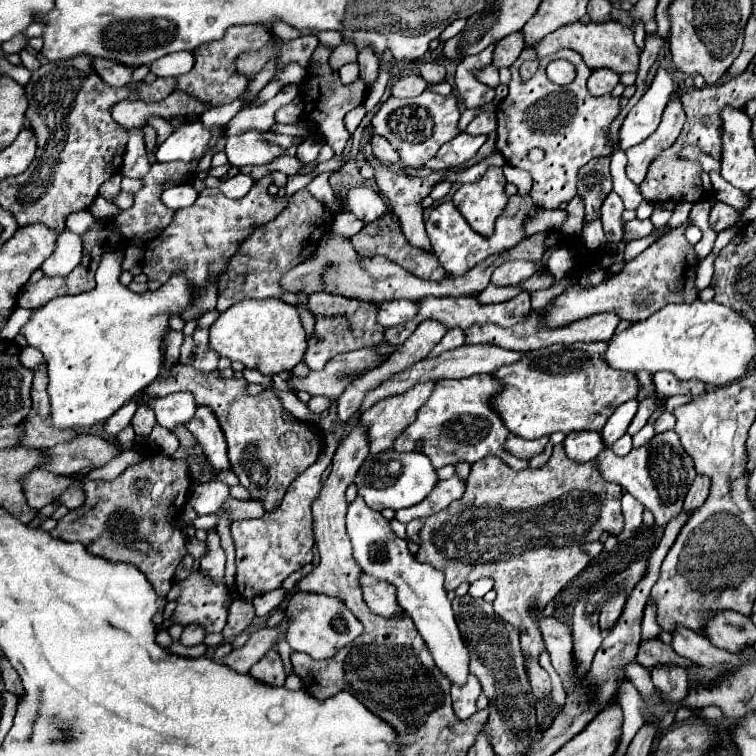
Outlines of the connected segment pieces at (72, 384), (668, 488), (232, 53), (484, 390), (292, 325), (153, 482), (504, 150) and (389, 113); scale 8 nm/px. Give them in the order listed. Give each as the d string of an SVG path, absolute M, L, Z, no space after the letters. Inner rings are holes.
M109 252L101 258L101 264L95 274L96 286L91 292L67 294L49 300L47 304L33 310L29 322L21 328L27 344L37 348L47 360L47 394L51 400L51 424L59 430L65 428L89 428L99 422L105 422L115 414L125 402L135 398L147 384L151 384L163 366L165 334L169 332L167 320L169 312L179 314L193 300L193 288L187 284L183 274L173 274L157 292L135 294L119 282L124 259L123 252Z
M673 430L655 434L651 442L641 448L633 448L625 458L615 456L609 448L605 448L595 460L599 462L599 472L603 478L621 484L625 492L633 494L647 510L653 512L655 524L659 526L665 526L683 510L687 490L697 476L691 456L687 456L685 448L679 446L679 436Z
M245 24L245 26L227 28L223 40L217 40L217 42L211 42L211 44L201 44L199 48L195 48L195 52L193 52L195 68L191 68L191 72L177 78L175 90L187 92L189 96L199 98L199 102L205 102L205 104L211 104L211 106L229 104L237 98L243 98L245 102L253 102L255 96L245 96L251 80L247 80L245 76L241 76L237 72L235 60L243 52L265 48L267 42L271 42L271 40L273 40L273 32L267 32L267 28L263 28L263 24Z
M475 374L461 380L435 382L435 390L423 404L423 408L419 408L417 420L405 428L405 432L395 440L393 448L397 452L415 452L415 444L423 442L421 450L425 456L429 456L435 468L457 462L475 464L485 456L499 456L505 464L509 464L515 470L527 468L529 460L519 460L503 450L503 442L509 430L489 406L491 396L495 396L499 390L501 384L489 374Z
M279 298L243 300L231 306L211 326L209 344L219 356L239 360L247 368L255 368L269 376L291 372L303 360L303 352L307 350L307 338L297 308Z
M149 448L143 460L129 466L119 478L85 482L85 504L77 510L71 510L49 534L65 542L81 542L87 552L91 552L93 556L101 556L109 562L133 564L147 576L155 592L165 598L175 580L175 566L187 554L185 536L181 530L175 530L171 526L171 520L185 504L189 486L191 478L187 462L173 460L171 456ZM141 524L145 524L147 532L139 528ZM135 540L147 540L151 544L151 552L141 554L131 550L129 546Z
M525 48L519 60L511 66L511 74L509 96L497 108L497 150L503 154L507 164L523 168L533 176L531 200L535 200L539 208L559 208L563 202L569 202L575 196L579 168L591 158L613 154L609 130L621 112L621 98L613 98L611 94L599 98L591 96L587 90L591 68L587 68L581 56L573 50L559 50L553 56L537 58L531 48ZM557 58L565 58L577 68L577 78L567 86L567 92L563 86L553 84L545 74L545 66ZM525 60L539 60L537 72L527 82L523 82L519 76L519 68ZM533 148L541 148L545 152L543 160L537 164L527 158Z
M423 92L417 98L389 98L381 110L375 114L373 118L373 130L375 134L387 138L391 142L391 146L399 152L401 162L405 166L413 166L413 168L421 168L427 160L431 160L435 156L435 152L447 142L453 140L459 130L457 130L457 122L461 118L459 112L459 102L455 96L441 96L437 92Z

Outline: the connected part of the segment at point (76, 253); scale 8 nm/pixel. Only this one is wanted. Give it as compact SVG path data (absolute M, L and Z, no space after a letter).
M69 230L59 234L55 252L43 262L45 276L67 276L81 262L81 238Z

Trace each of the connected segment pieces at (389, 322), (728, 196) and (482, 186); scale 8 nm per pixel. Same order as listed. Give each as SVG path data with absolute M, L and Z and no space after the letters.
M389 300L387 304L377 304L379 308L379 324L381 326L395 326L405 320L411 320L418 310L418 304L410 300Z
M709 172L709 176L711 176L711 184L713 184L715 192L717 192L717 198L719 198L721 202L733 206L733 208L739 210L739 212L743 212L743 210L749 206L749 200L745 198L745 194L743 194L741 190L733 188L731 184L727 184L727 182L721 178L721 174Z
M489 168L479 182L463 184L455 192L455 206L475 232L483 236L491 236L491 232L495 232L495 220L501 216L509 200L505 184L507 180L501 168Z

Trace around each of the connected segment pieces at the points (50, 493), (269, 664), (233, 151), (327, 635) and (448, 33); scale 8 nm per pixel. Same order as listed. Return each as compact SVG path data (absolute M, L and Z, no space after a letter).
M39 468L39 472L31 472L31 476L23 480L23 494L27 496L27 504L31 504L31 508L41 510L63 494L71 482L73 478L69 476L55 476Z
M271 648L249 672L251 678L255 678L261 684L269 686L283 686L285 684L285 672L283 672L283 662L277 654L275 648Z
M245 130L239 136L227 136L225 154L229 164L233 166L247 166L247 164L269 164L271 160L285 154L285 148L269 144L265 134L259 130Z
M297 592L289 598L285 606L285 618L289 622L287 626L287 642L295 652L305 652L313 660L325 660L331 658L339 648L353 642L361 632L361 622L351 614L351 610L339 600L323 594L311 594L311 592Z
M457 19L447 26L439 36L441 41L447 41L459 32L463 31L466 26L467 19Z

